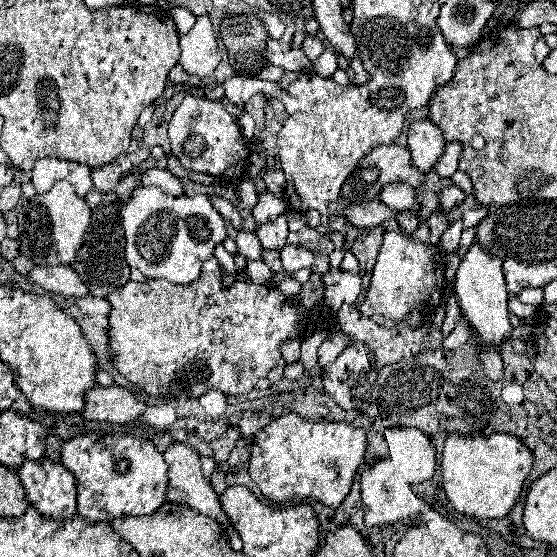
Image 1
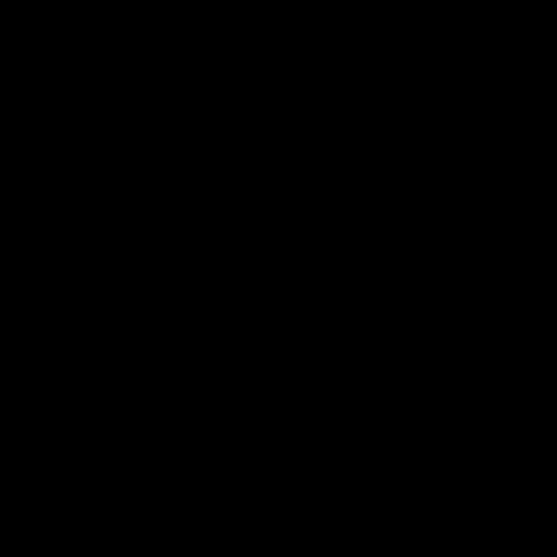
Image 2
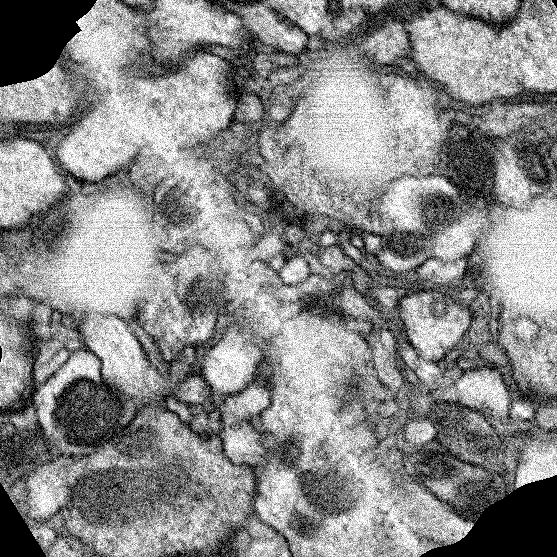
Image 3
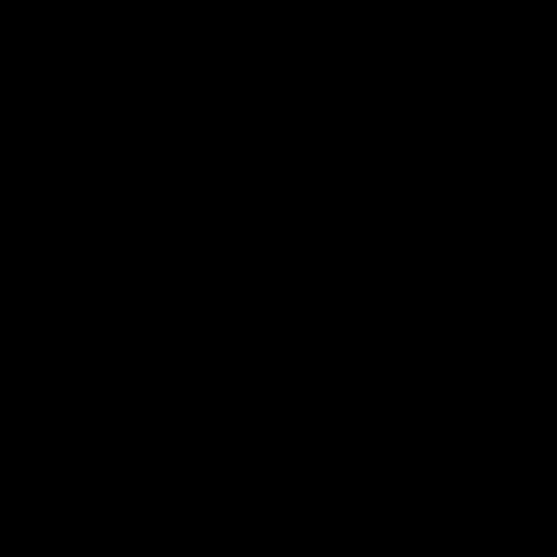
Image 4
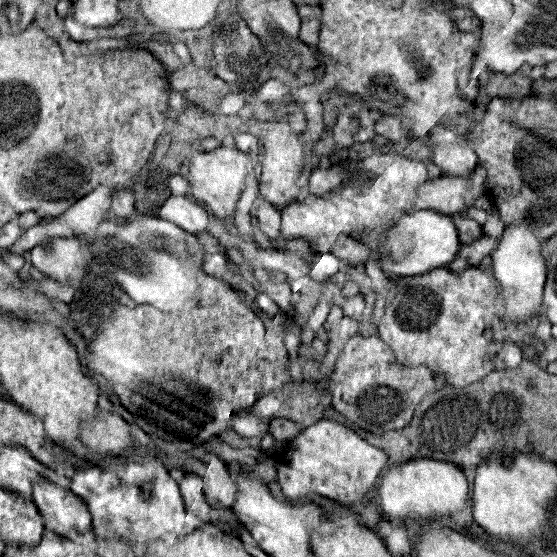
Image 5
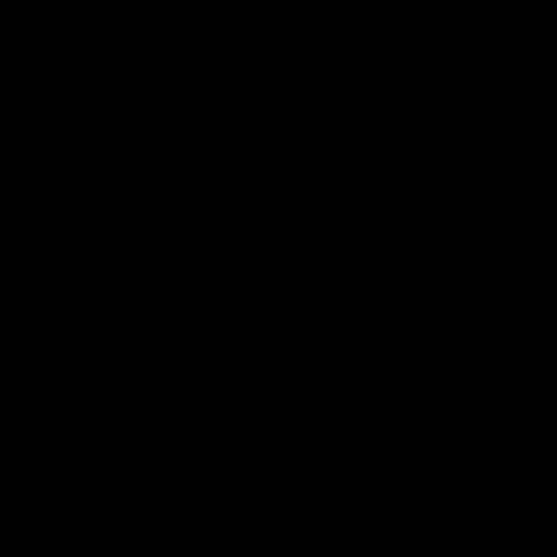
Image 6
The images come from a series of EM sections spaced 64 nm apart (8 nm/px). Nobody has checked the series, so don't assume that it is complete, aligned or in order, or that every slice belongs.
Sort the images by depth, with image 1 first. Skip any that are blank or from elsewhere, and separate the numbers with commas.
1, 3, 5

